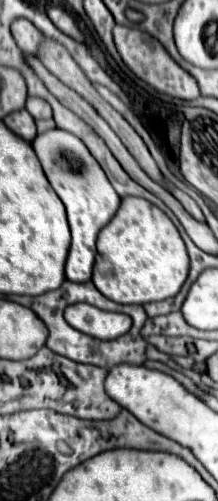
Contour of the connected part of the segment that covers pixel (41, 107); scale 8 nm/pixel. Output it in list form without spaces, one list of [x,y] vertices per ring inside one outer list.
[[[28,98],[26,110],[38,120],[38,118],[52,118],[52,108],[46,100],[42,98]]]

